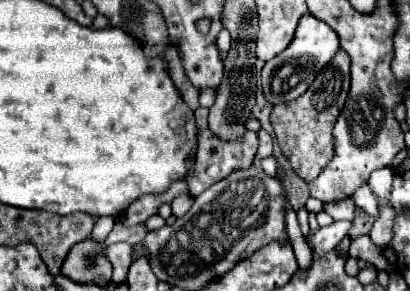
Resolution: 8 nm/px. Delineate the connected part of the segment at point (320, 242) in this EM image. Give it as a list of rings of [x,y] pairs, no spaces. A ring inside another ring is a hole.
[[[334,221],[330,227],[322,227],[316,233],[312,233],[312,247],[314,249],[322,249],[322,253],[326,253],[326,249],[334,249],[350,231],[352,221]]]

